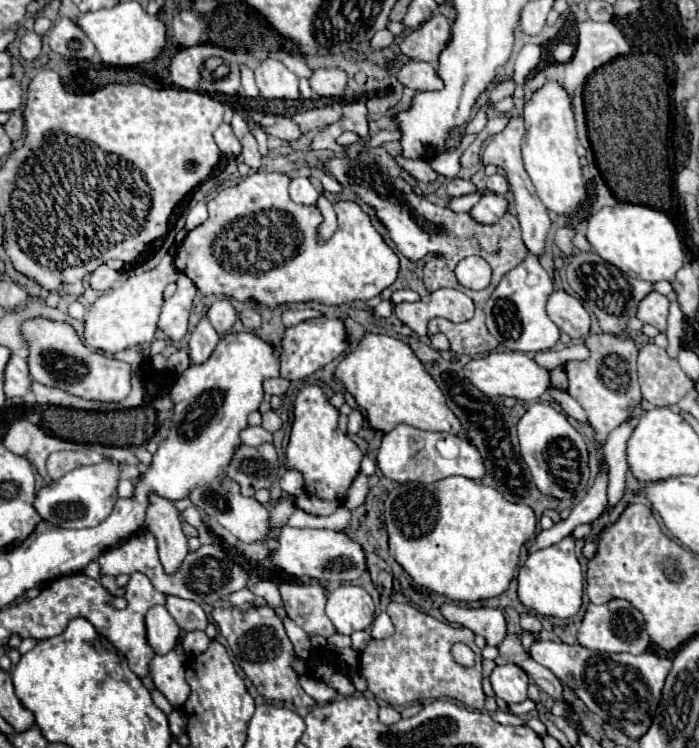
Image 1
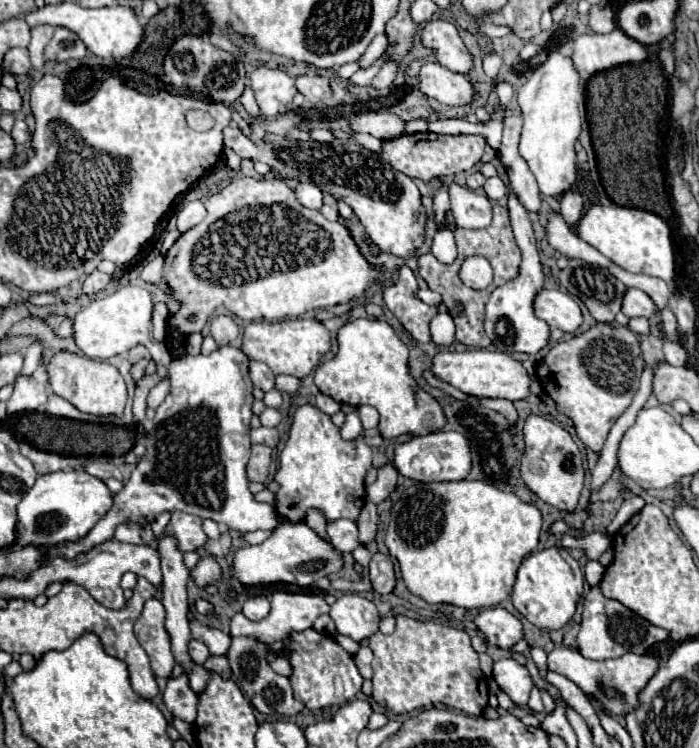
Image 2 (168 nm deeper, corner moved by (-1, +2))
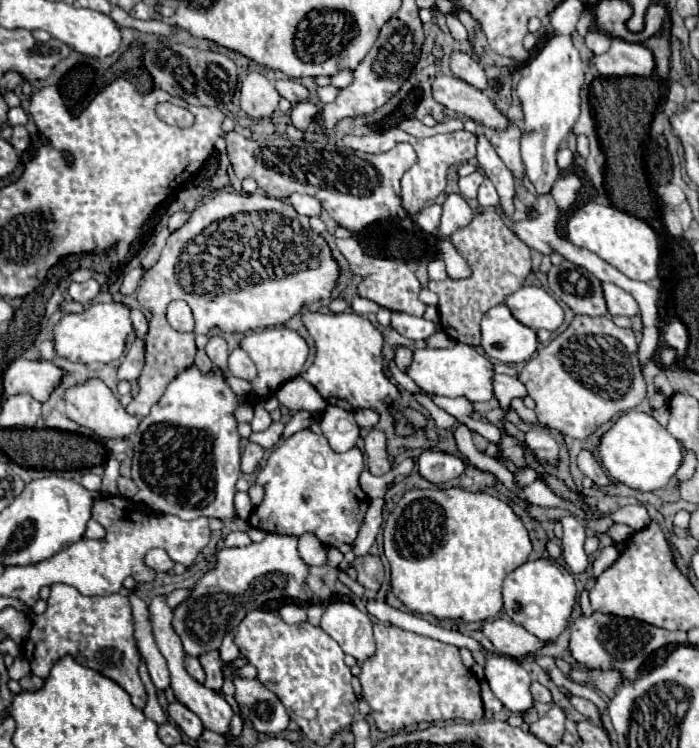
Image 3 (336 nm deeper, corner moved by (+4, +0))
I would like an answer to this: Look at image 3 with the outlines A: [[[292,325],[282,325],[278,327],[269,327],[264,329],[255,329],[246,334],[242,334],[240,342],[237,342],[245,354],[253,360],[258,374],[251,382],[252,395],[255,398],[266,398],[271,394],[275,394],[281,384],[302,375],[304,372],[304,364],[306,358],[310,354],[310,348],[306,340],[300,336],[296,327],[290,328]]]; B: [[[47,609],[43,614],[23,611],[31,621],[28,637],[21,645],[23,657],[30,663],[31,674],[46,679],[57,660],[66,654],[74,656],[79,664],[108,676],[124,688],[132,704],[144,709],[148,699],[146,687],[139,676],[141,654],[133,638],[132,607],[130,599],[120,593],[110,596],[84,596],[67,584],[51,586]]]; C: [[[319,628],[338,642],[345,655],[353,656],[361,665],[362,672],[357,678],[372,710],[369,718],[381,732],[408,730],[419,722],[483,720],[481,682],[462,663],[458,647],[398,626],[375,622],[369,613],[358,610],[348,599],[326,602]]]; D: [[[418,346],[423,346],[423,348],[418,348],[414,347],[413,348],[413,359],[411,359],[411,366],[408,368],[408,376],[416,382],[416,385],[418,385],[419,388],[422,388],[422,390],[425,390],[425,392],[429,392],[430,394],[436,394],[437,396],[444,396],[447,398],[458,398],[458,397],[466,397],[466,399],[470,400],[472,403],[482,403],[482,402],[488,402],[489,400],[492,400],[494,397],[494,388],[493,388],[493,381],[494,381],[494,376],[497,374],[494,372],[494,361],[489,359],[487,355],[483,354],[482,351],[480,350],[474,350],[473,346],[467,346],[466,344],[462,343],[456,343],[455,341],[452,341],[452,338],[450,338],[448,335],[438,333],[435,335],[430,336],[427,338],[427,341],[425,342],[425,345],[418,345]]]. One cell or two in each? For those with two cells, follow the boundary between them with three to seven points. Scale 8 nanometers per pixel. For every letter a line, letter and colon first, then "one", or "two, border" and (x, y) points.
A: one
B: one
C: two, border (374, 621), (372, 632), (375, 649), (360, 664)
D: two, border (457, 343), (448, 347), (425, 345)

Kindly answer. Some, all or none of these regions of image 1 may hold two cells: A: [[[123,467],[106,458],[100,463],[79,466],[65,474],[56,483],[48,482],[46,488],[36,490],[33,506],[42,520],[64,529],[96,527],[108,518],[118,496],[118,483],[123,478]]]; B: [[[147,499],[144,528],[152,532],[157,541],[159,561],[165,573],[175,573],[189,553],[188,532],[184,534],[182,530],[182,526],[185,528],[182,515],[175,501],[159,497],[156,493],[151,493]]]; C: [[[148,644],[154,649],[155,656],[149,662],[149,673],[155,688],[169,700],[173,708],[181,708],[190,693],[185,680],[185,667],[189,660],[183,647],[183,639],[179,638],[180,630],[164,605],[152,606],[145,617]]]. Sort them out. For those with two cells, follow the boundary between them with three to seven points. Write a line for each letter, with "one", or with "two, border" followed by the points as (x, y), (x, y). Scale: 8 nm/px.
A: one
B: one
C: two, border (178, 637), (174, 645), (167, 652), (155, 654)

